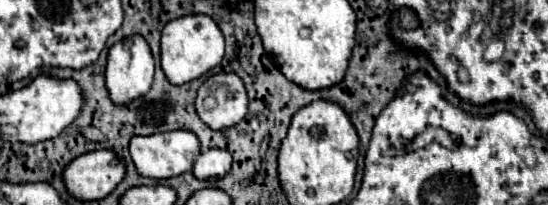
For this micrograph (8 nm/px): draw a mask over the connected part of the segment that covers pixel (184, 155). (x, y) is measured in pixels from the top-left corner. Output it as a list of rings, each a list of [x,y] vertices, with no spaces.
[[[168,131],[150,137],[134,137],[130,141],[130,155],[140,175],[152,179],[168,179],[192,171],[196,159],[200,157],[200,139],[190,131]]]

